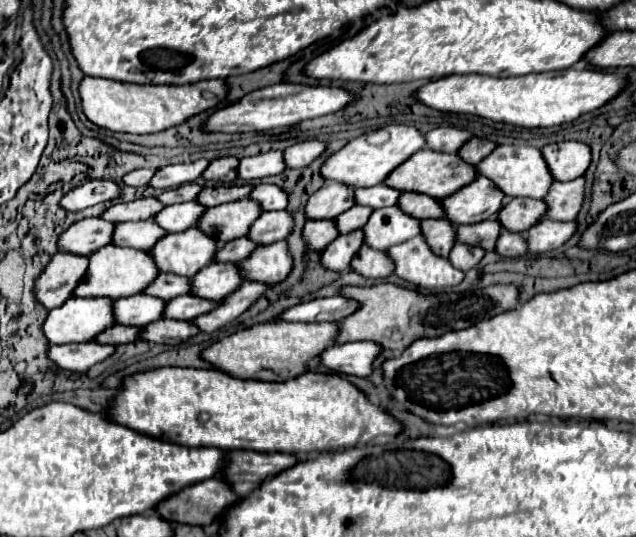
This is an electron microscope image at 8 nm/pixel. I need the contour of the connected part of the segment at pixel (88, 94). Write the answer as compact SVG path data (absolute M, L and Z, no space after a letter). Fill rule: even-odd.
M85 77L79 87L83 99L83 113L97 127L119 133L159 133L177 127L183 121L217 107L229 95L227 81L199 81L191 85L133 85L97 77Z

